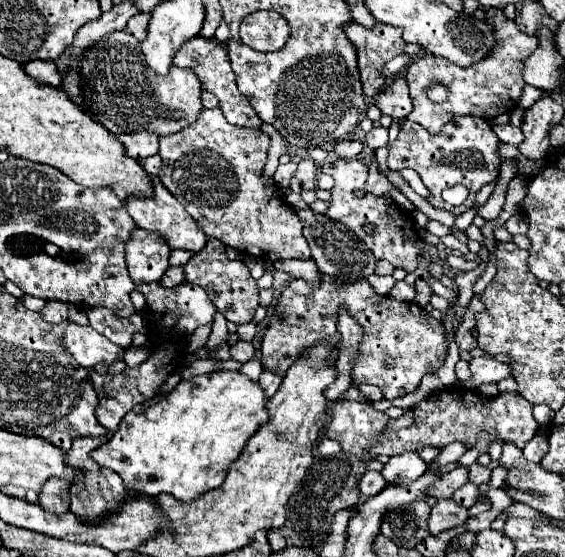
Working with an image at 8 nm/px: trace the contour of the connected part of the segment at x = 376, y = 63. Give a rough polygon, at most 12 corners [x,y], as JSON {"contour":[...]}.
{"contour":[[391,25],[345,33],[357,45],[365,97],[385,89],[383,65],[401,55],[403,31]]}

